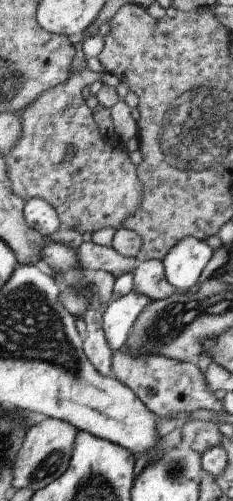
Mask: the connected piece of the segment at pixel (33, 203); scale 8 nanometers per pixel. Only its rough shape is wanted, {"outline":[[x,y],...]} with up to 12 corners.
{"outline":[[35,196],[21,202],[29,229],[48,236],[61,228],[58,213]]}

